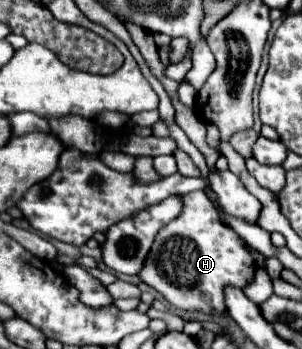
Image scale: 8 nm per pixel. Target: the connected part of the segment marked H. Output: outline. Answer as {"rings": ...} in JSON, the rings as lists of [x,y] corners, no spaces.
{"rings":[[[202,190],[184,194],[182,200],[182,214],[158,232],[138,276],[178,310],[228,316],[224,304],[226,286],[250,286],[250,280],[256,276],[256,264],[244,248],[242,238],[218,220],[216,208]]]}

